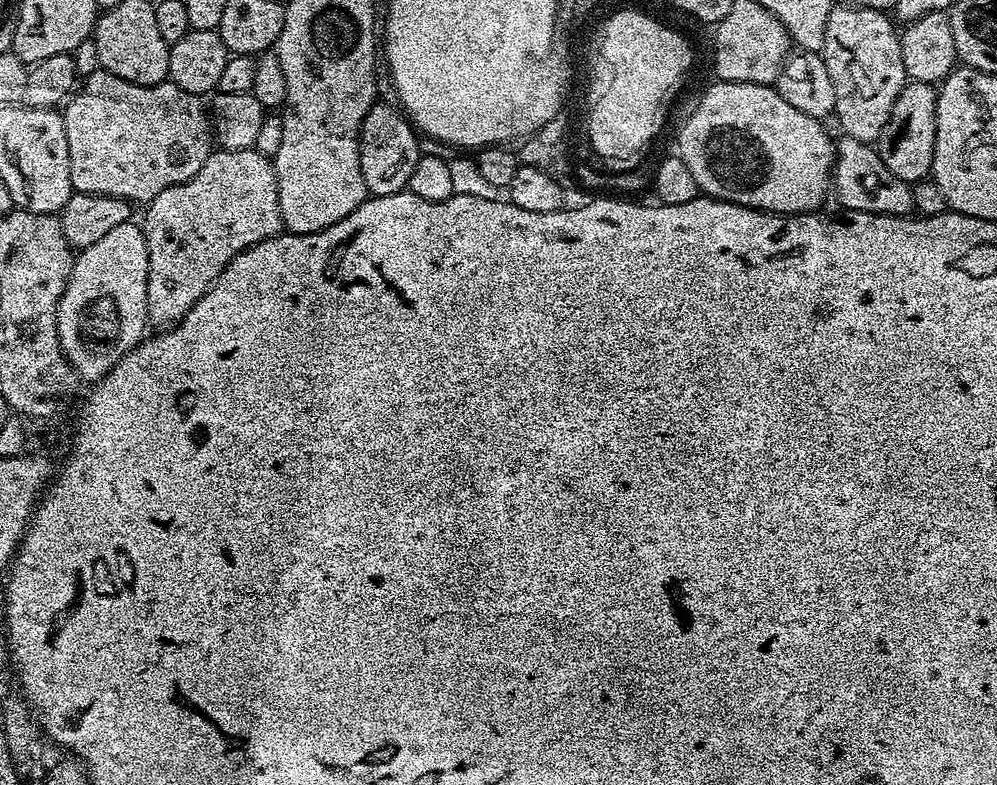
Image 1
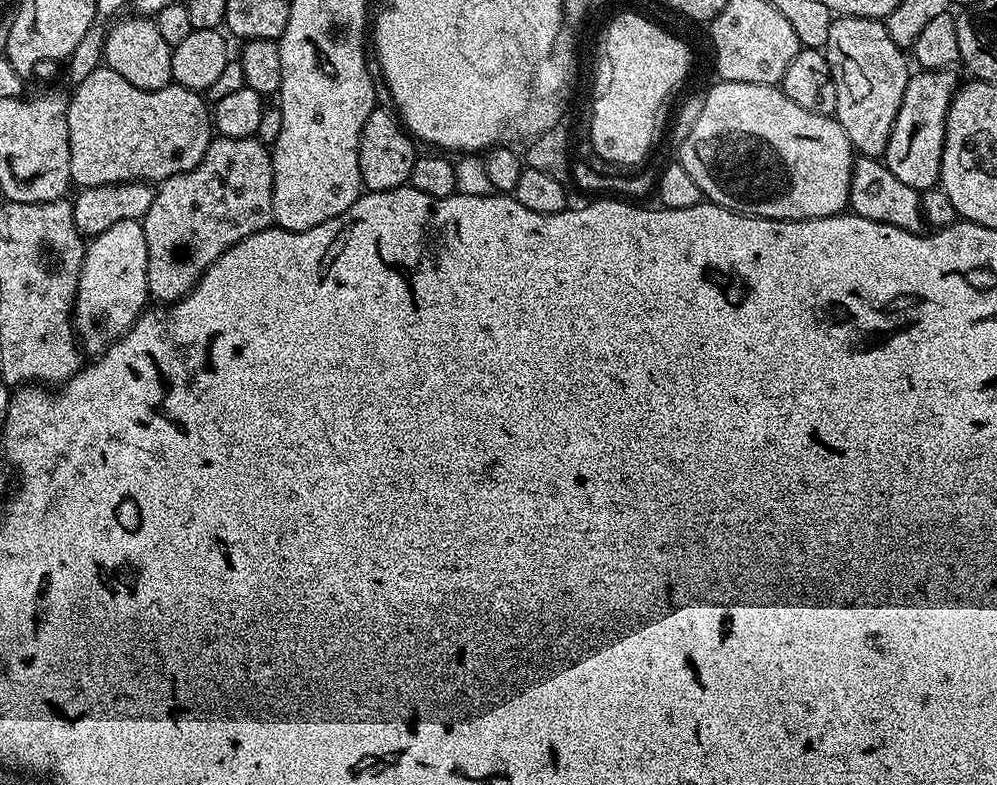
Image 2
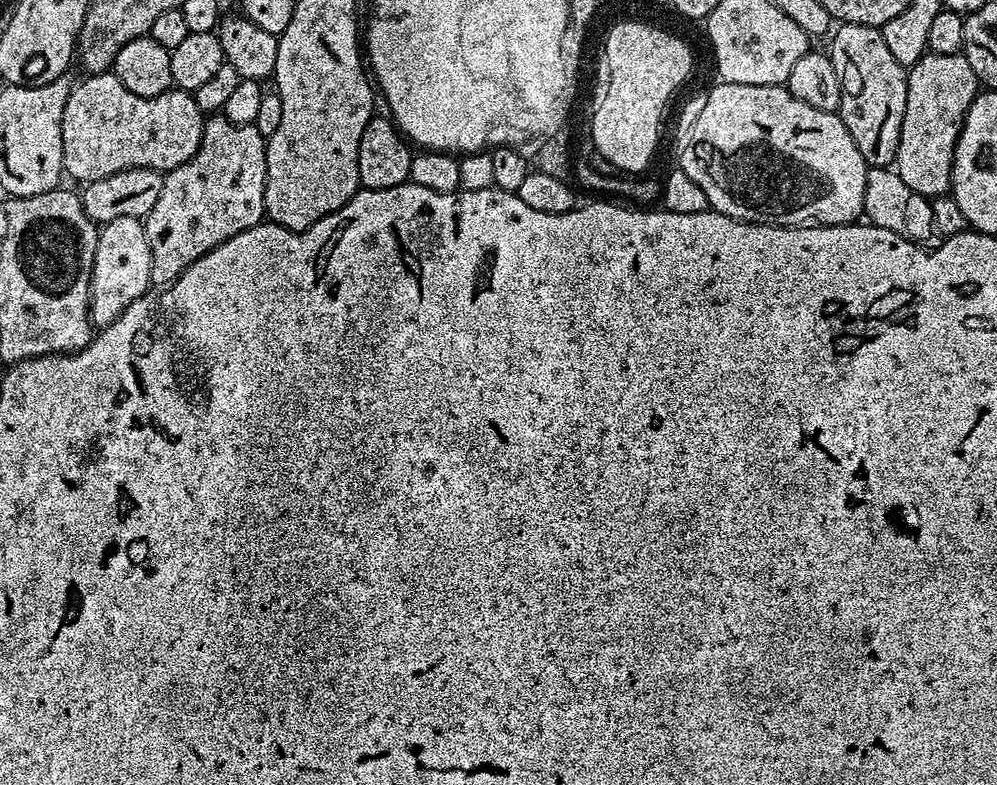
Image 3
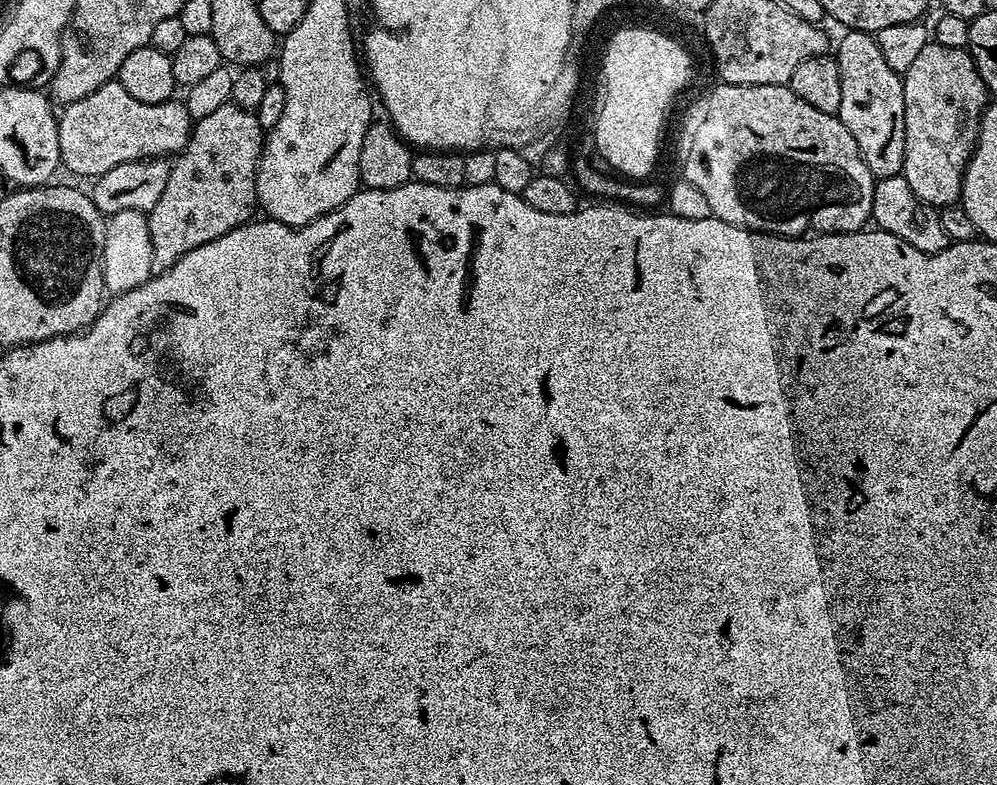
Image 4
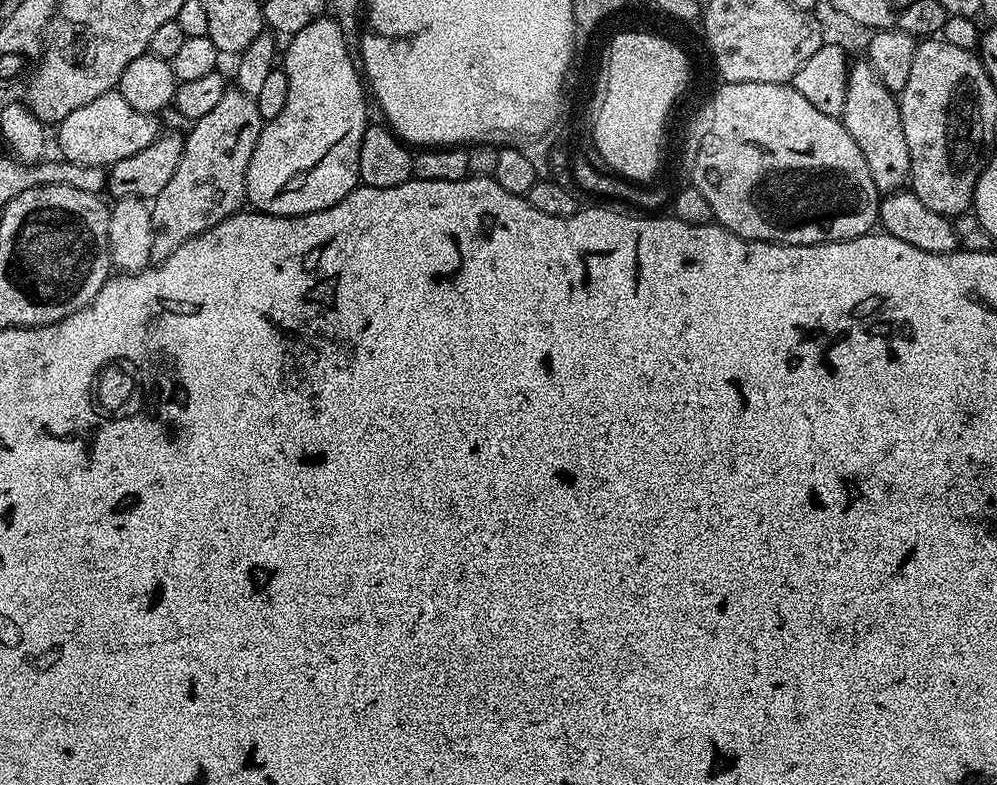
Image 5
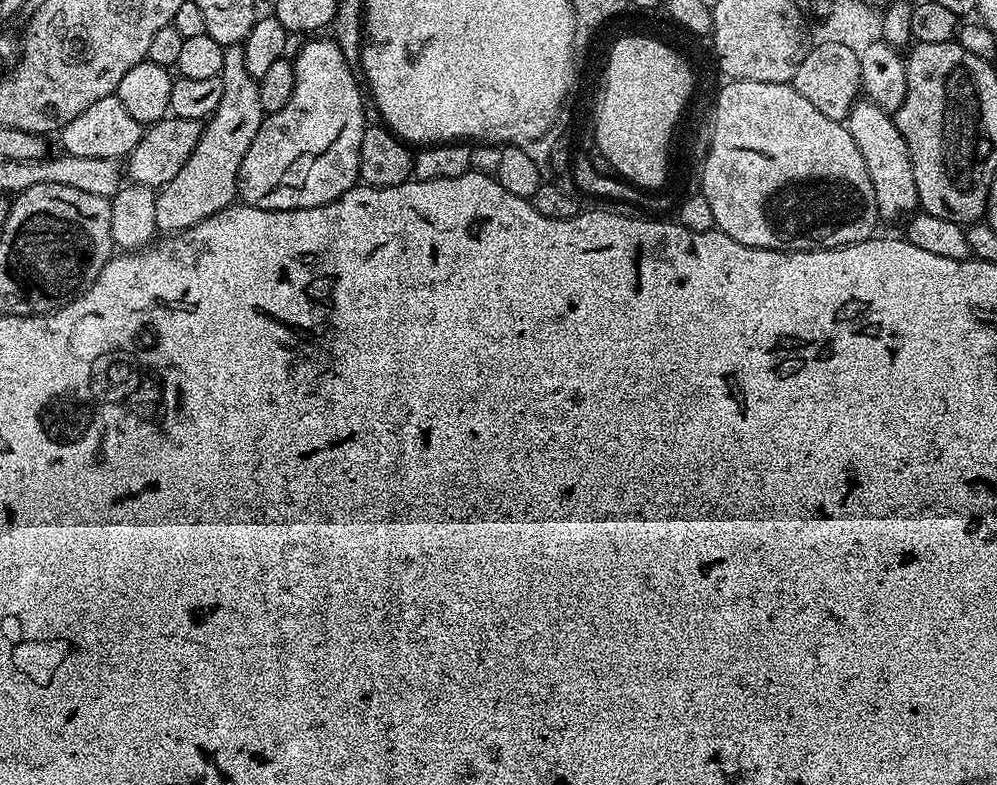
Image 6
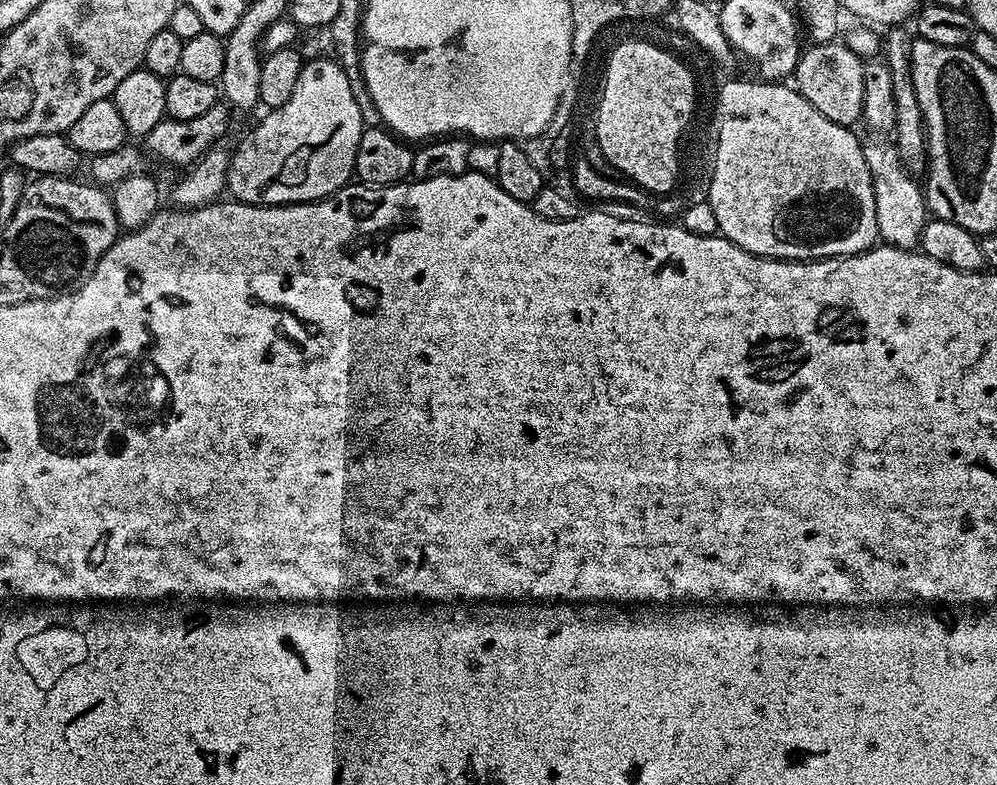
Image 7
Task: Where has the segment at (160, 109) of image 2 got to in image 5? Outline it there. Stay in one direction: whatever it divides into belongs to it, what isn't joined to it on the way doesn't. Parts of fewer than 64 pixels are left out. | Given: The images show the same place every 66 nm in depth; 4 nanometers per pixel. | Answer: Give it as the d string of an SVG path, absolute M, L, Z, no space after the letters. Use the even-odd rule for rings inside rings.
M113 90L102 94L102 98L94 98L94 102L86 102L74 114L66 114L66 118L55 129L56 140L60 143L59 155L70 162L78 162L82 166L98 166L107 169L109 166L122 162L122 158L130 158L130 154L138 154L138 150L146 150L150 142L154 142L161 135L162 127L155 115L142 110L134 110L126 98L120 96L119 91Z

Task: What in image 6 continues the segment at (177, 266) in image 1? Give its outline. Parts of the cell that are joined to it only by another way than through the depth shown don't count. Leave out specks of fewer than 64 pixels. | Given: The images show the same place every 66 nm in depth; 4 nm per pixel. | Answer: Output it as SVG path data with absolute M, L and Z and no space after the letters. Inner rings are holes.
M229 44L225 47L219 76L222 78L222 102L218 102L218 110L214 110L214 114L209 116L203 125L190 158L186 158L186 166L182 166L182 170L178 170L178 174L174 174L170 182L166 182L164 187L157 191L156 227L161 233L184 232L190 226L218 214L223 208L231 208L237 199L238 170L242 166L242 158L246 158L246 150L250 150L250 142L254 142L254 134L258 134L266 113L262 110L262 102L258 98L258 82L250 74L250 70L246 70L246 58L241 45Z

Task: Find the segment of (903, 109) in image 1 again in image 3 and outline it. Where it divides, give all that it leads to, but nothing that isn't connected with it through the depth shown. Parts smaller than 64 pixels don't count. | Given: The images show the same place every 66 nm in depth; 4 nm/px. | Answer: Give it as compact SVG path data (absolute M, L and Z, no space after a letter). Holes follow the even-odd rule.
M925 52L917 64L907 69L906 114L902 114L902 134L898 138L898 154L894 171L918 194L935 198L952 187L952 159L964 115L981 91L970 62L963 54Z

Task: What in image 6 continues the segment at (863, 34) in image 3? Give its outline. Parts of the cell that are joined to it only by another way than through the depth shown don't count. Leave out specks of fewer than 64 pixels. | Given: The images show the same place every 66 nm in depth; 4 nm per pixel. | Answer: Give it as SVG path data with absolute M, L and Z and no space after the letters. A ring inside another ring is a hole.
M861 98L850 110L846 127L850 138L854 138L854 146L858 146L858 154L862 154L862 162L866 162L866 174L870 174L872 187L871 199L876 200L877 210L888 220L915 213L920 199L918 186L914 186L914 166L908 153L908 143L902 138L895 119L880 111L871 100Z

